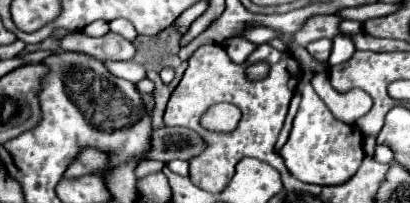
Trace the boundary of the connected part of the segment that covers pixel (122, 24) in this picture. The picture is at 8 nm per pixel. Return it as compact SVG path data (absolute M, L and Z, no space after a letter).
M113 20L113 22L109 24L109 28L111 28L111 32L117 32L117 34L121 34L123 38L127 38L129 42L133 42L133 40L137 38L137 32L131 28L131 24L129 24L127 20Z

